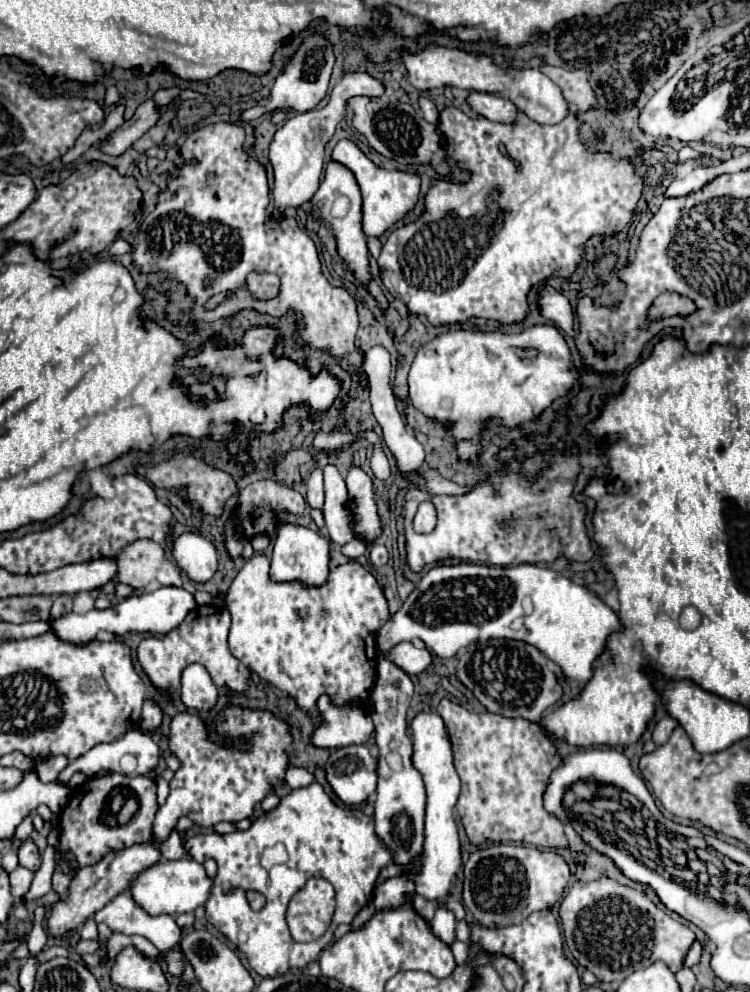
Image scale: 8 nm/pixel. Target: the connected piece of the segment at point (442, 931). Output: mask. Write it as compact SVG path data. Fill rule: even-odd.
M439 908L433 916L433 920L429 922L433 934L437 938L441 938L445 944L451 944L455 940L455 924L457 924L455 916L445 908Z

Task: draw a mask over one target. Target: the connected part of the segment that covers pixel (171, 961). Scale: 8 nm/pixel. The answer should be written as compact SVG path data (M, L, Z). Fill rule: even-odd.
M127 892L119 894L117 898L113 898L105 908L101 908L97 914L95 914L95 922L107 922L107 926L113 930L113 932L121 932L121 934L139 934L139 936L145 936L147 940L151 940L155 944L155 948L159 948L161 952L167 954L167 966L169 966L169 972L173 976L181 976L183 972L183 958L181 958L181 952L177 948L179 944L179 926L175 924L175 920L167 914L161 914L161 916L151 916L147 914Z

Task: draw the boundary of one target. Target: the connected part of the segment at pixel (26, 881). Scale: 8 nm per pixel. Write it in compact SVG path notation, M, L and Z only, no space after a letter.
M17 866L17 868L15 868L11 874L9 874L9 878L11 878L13 894L21 896L21 894L25 894L25 890L29 890L29 886L31 886L31 880L33 880L33 872L25 870L23 866Z

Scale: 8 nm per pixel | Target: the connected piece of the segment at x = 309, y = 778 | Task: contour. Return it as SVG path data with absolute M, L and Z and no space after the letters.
M290 766L285 774L285 783L292 789L303 788L315 780L313 774L309 774L303 767Z

